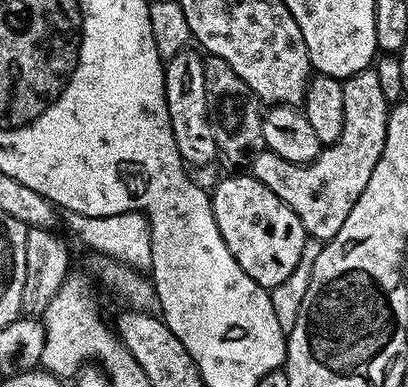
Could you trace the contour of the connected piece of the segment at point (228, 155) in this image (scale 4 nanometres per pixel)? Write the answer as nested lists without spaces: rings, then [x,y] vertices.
[[[206,55],[204,57],[205,69],[203,70],[203,82],[207,86],[207,110],[211,130],[215,130],[215,146],[220,163],[230,164],[230,169],[245,170],[252,165],[254,158],[260,152],[266,151],[263,138],[262,101],[256,94],[223,62],[223,58]]]

